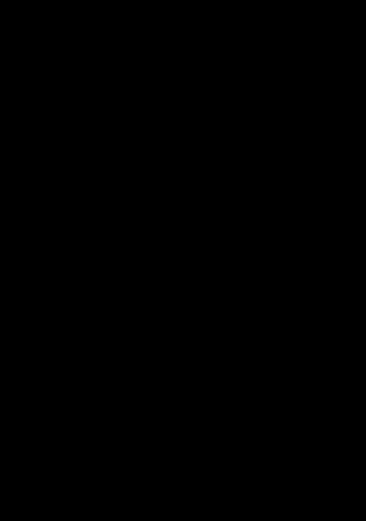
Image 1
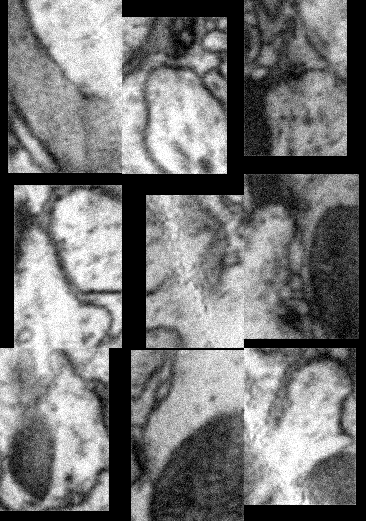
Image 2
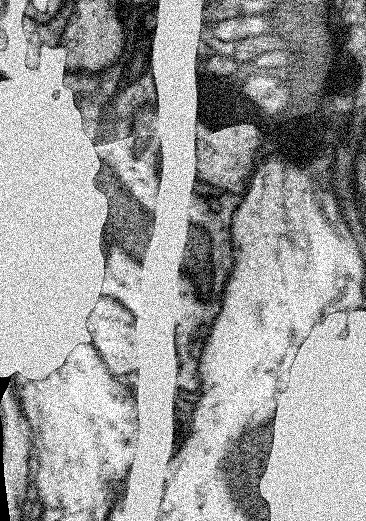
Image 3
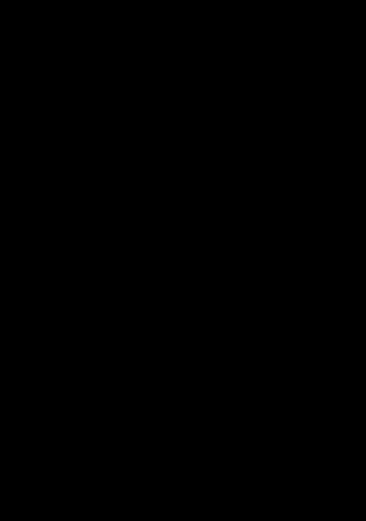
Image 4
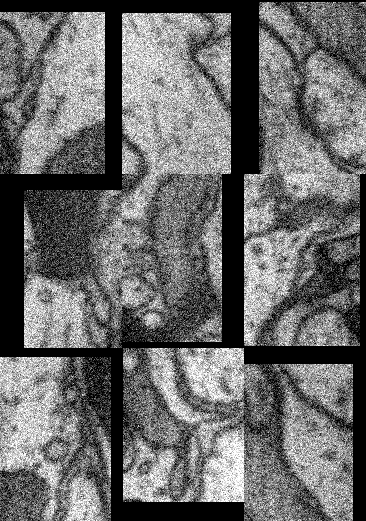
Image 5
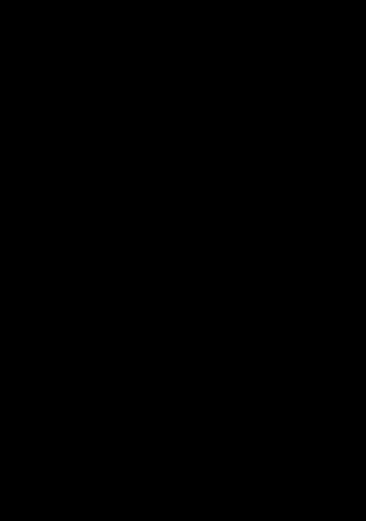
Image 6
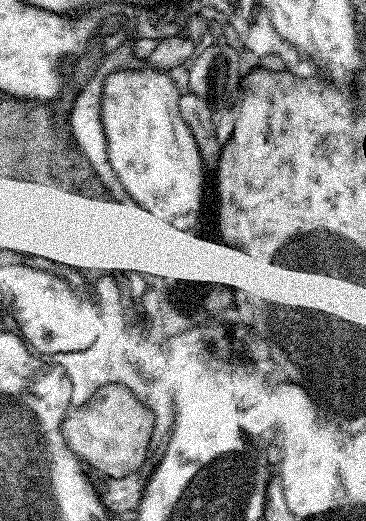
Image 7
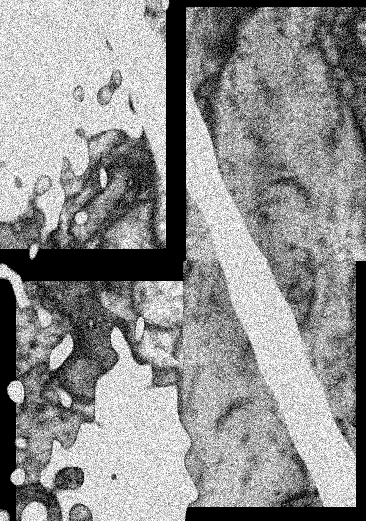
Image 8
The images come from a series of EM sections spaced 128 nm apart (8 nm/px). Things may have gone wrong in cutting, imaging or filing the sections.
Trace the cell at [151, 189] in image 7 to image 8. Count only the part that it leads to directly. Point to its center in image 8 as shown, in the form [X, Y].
[166, 296]

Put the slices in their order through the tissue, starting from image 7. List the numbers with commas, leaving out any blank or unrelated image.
7, 2, 5, 3, 8

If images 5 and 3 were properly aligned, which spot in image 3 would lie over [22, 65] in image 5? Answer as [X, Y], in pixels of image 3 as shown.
[189, 346]

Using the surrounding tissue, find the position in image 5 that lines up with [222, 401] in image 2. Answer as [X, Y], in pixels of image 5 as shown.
[92, 111]

